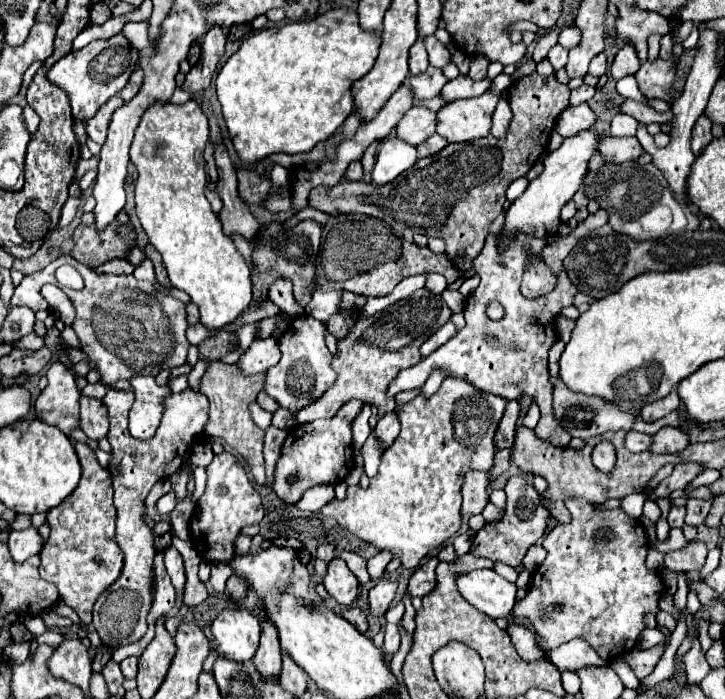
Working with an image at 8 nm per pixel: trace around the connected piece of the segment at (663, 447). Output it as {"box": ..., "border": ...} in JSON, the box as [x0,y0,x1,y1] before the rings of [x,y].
{"box":[652,426,688,454],"border":[[[664,426],[660,432],[652,436],[652,452],[654,454],[676,454],[688,446],[688,434],[684,434],[680,428]]]}

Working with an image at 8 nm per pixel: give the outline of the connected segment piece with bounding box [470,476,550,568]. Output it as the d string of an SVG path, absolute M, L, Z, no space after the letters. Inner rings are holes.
M510 476L506 486L506 506L504 506L504 516L498 522L490 522L484 528L480 528L474 538L472 538L472 548L470 554L490 558L492 562L504 562L512 568L518 568L522 564L522 558L526 556L528 548L534 546L548 528L550 522L550 512L542 506L540 494L532 484L524 480L524 476Z

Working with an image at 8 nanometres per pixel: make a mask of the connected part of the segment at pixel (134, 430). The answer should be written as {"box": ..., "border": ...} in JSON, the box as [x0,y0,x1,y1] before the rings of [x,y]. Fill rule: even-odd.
{"box":[130,376,168,440],"border":[[[134,376],[130,386],[136,394],[136,402],[130,410],[130,434],[136,439],[148,440],[154,436],[162,418],[160,400],[168,396],[166,386],[158,386],[154,376]]]}

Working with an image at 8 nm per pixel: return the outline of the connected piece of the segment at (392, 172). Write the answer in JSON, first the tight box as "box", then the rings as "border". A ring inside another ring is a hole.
{"box":[372,136,418,186],"border":[[[398,136],[386,138],[380,144],[380,150],[376,156],[376,166],[372,170],[372,182],[380,184],[380,186],[388,184],[398,174],[402,174],[404,170],[414,166],[416,160],[418,160],[418,154],[412,144],[400,140]]]}

